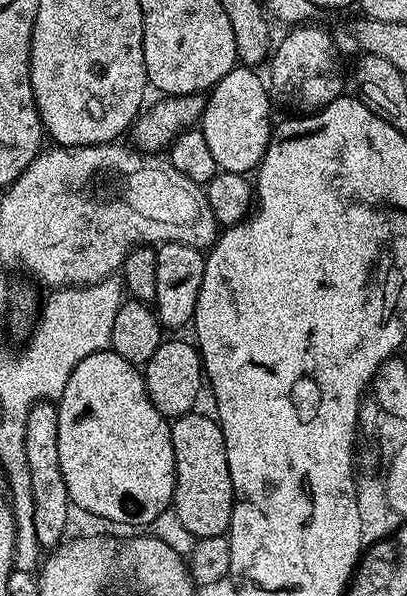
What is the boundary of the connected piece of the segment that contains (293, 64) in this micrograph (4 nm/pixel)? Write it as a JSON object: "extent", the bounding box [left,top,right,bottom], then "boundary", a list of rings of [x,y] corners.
{"extent":[266,25,345,113],"boundary":[[[314,25],[293,26],[289,30],[292,32],[281,43],[279,40],[275,44],[266,74],[275,102],[285,103],[288,107],[301,107],[304,113],[315,113],[345,94],[344,71],[340,68],[341,56],[335,38],[320,27],[310,26]]]}

